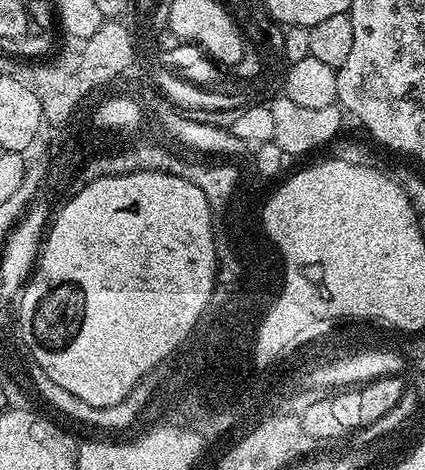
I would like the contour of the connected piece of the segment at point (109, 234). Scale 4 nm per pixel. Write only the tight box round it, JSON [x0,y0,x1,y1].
[18,171,217,407]

